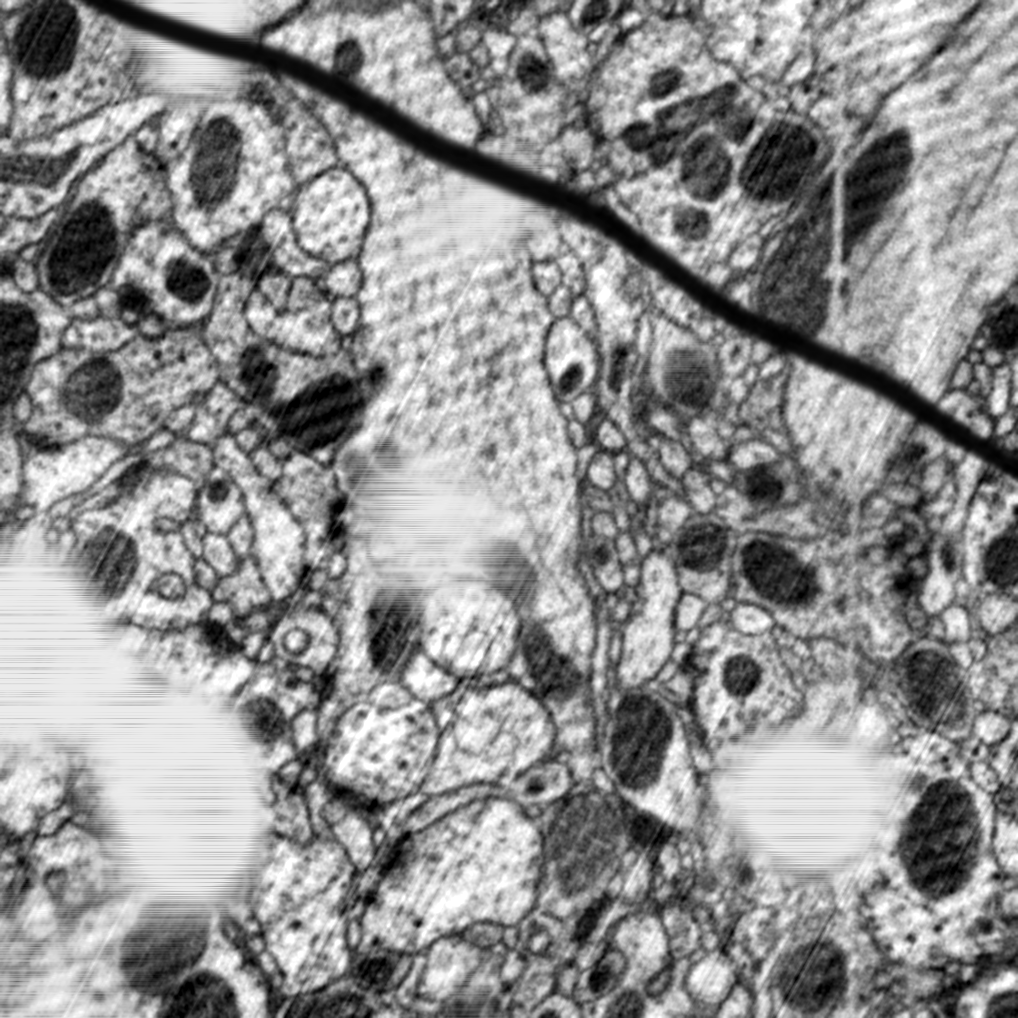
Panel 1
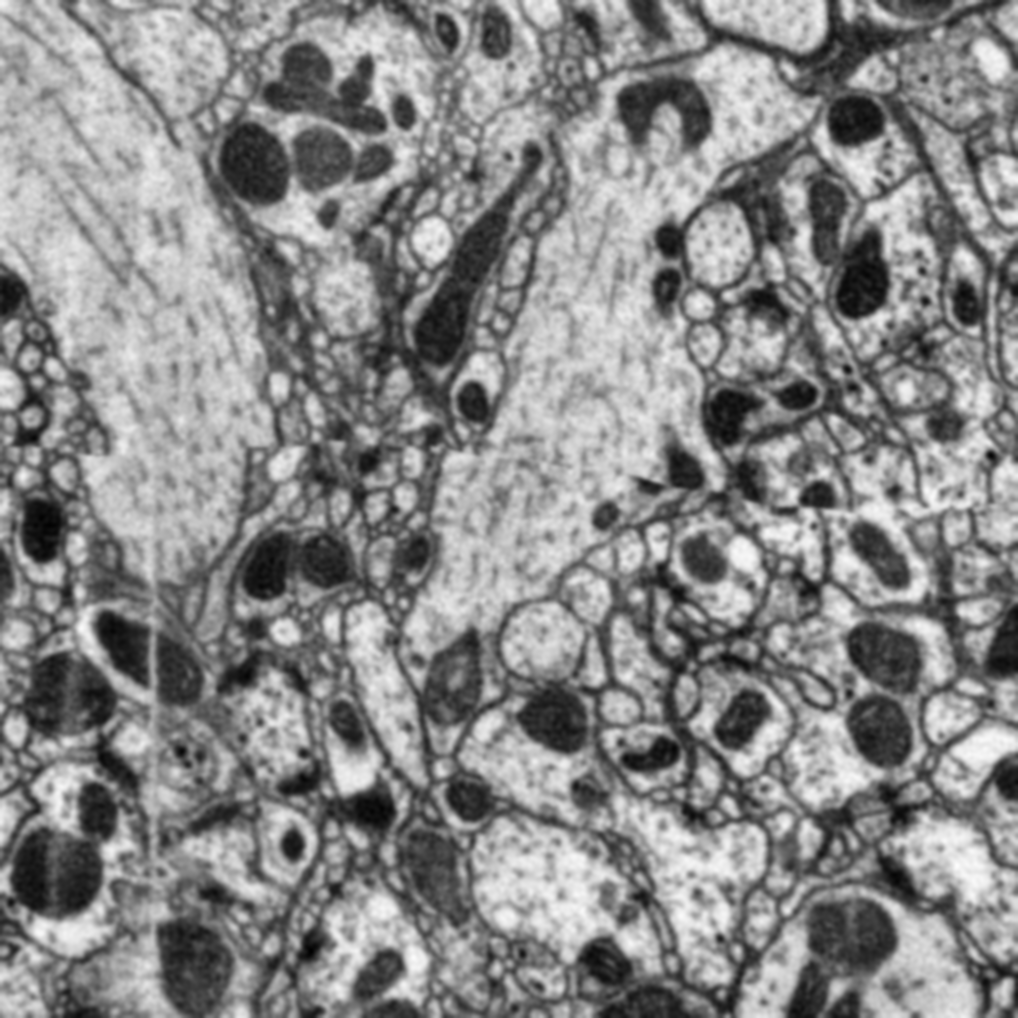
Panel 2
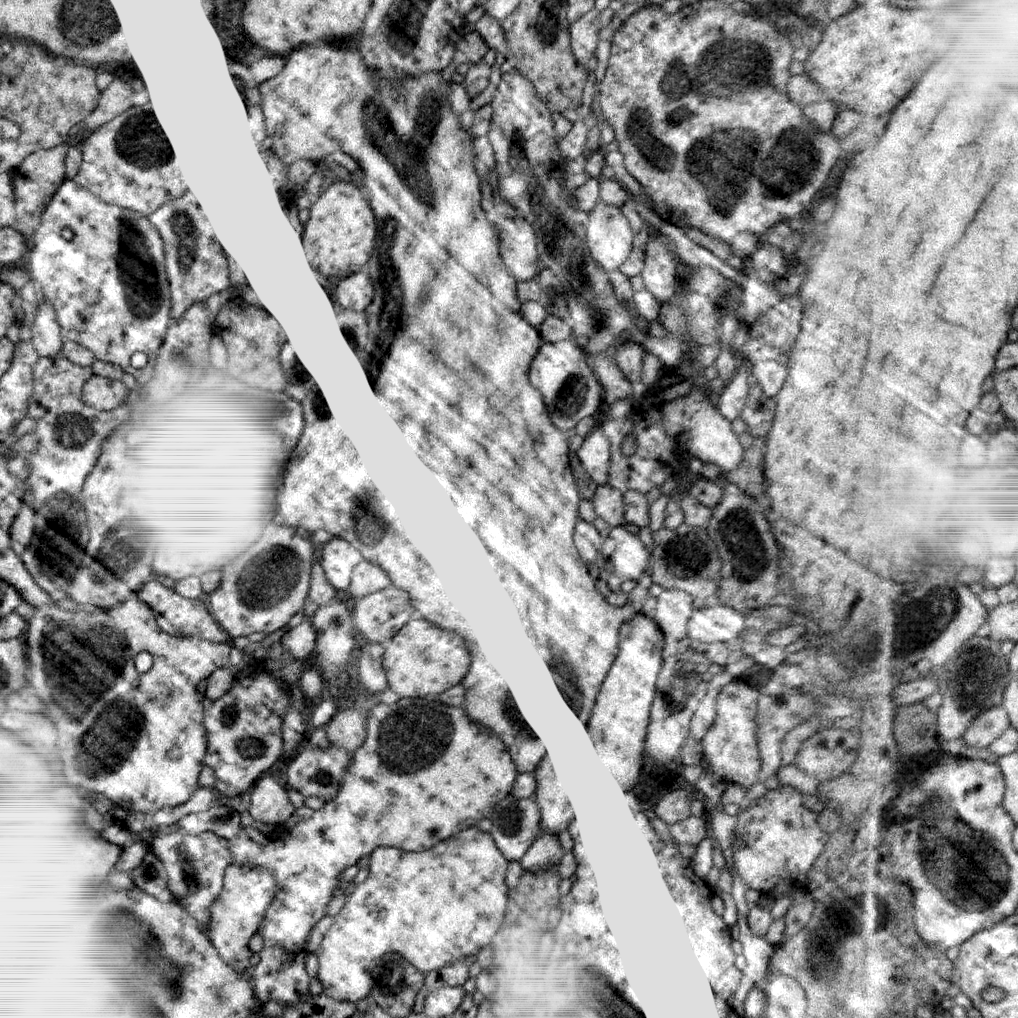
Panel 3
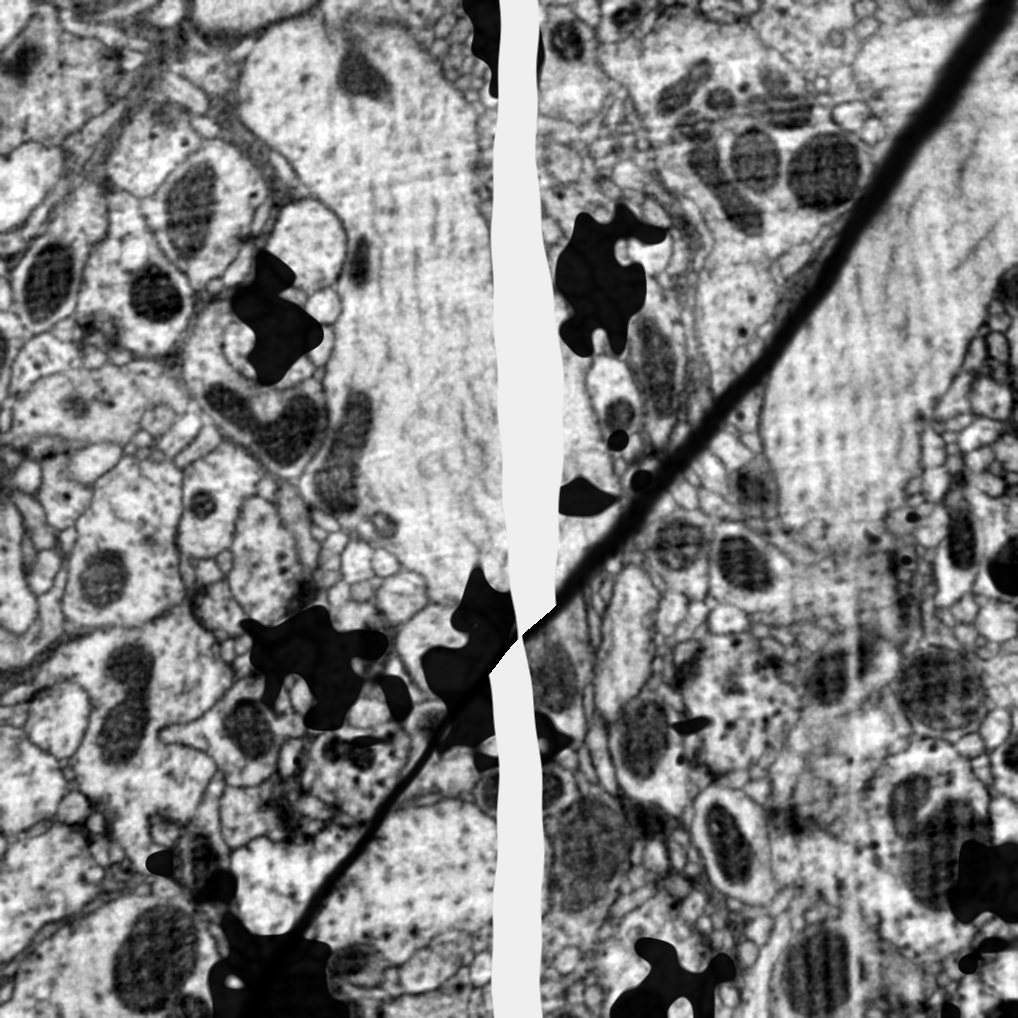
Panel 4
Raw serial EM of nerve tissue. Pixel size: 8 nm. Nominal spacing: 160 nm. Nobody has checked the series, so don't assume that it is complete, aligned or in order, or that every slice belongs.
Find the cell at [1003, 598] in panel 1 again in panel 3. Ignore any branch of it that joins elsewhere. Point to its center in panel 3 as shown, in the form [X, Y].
[1016, 622]

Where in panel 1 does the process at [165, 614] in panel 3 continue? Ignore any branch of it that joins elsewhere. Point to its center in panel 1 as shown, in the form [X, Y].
[245, 591]

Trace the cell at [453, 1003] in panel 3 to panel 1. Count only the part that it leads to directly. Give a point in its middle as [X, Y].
[451, 960]

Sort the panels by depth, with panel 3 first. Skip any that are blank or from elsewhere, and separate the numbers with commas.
3, 2, 4, 1

